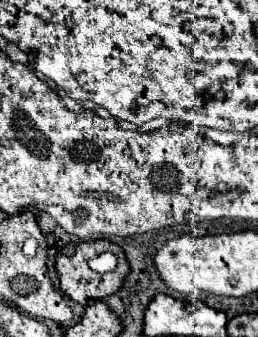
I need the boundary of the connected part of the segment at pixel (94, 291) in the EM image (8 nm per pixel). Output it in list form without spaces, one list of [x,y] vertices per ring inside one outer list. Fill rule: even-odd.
[[[96,240],[96,242],[92,242],[92,244],[86,244],[86,242],[84,242],[84,244],[78,244],[78,246],[68,246],[68,252],[66,252],[66,254],[62,252],[62,254],[56,256],[56,272],[58,272],[58,276],[60,276],[60,286],[62,286],[62,290],[66,292],[66,296],[72,298],[74,302],[86,304],[88,300],[102,300],[102,298],[106,298],[106,296],[118,292],[118,290],[122,288],[124,278],[126,278],[128,272],[130,272],[130,264],[128,264],[128,260],[126,260],[126,256],[124,256],[124,250],[122,250],[118,244],[112,244],[112,242],[108,242],[108,240]],[[102,252],[114,252],[114,254],[118,254],[120,260],[118,260],[118,266],[116,266],[114,272],[96,274],[96,272],[92,272],[92,270],[88,268],[88,260],[100,256]]]

